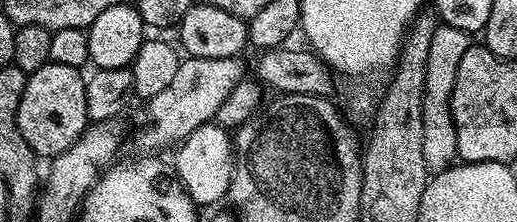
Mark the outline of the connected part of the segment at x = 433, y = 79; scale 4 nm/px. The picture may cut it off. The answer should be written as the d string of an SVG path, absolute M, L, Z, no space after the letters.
M441 24L434 33L426 66L425 99L422 102L423 160L433 172L448 170L458 161L455 124L451 116L451 92L455 88L455 72L459 72L459 60L463 60L463 52L467 52L470 44L471 34L459 28Z

